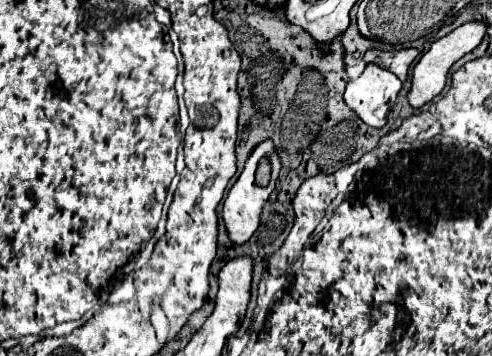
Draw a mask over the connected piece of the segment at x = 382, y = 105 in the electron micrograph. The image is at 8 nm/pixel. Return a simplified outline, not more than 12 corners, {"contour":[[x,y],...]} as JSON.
{"contour":[[368,64],[346,84],[344,102],[382,128],[402,80]]}

